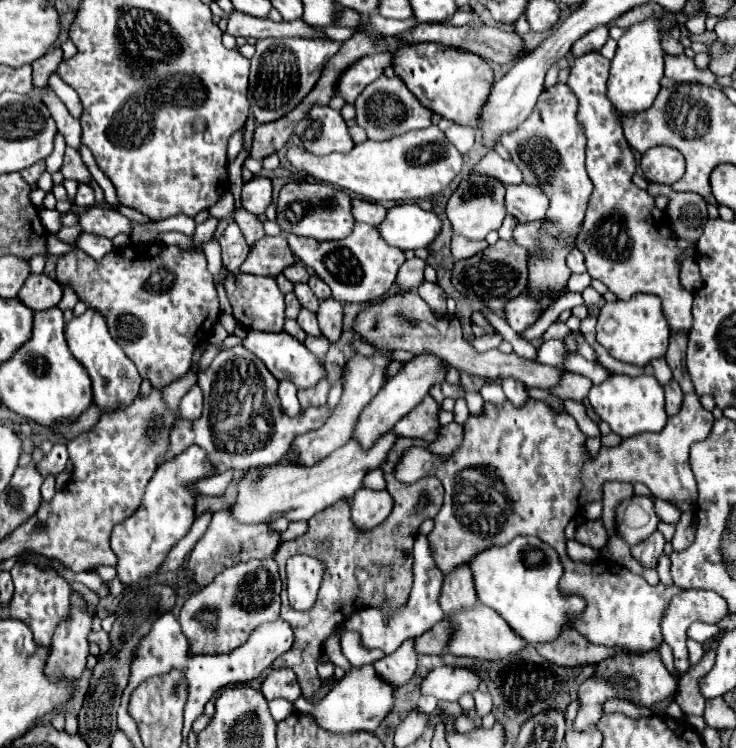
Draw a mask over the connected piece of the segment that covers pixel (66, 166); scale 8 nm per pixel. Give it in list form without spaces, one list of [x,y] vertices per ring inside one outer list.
[[[66,148],[64,164],[62,164],[62,176],[70,178],[70,180],[76,180],[76,182],[86,182],[86,184],[92,180],[92,176],[90,176],[88,168],[84,166],[78,150]]]

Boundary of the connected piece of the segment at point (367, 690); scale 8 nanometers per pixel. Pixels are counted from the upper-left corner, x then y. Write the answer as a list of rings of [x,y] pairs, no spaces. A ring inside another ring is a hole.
[[[360,666],[360,668],[350,668],[342,680],[336,682],[336,686],[326,694],[326,698],[320,704],[310,704],[304,696],[294,700],[294,708],[297,712],[312,714],[314,720],[330,730],[330,732],[374,732],[380,722],[390,714],[394,708],[394,692],[396,688],[380,678],[380,674],[374,670],[374,666]]]

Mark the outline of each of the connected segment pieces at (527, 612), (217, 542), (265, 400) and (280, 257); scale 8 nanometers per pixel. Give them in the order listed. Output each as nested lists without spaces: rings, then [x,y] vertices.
[[[516,536],[510,544],[506,544],[502,548],[488,548],[488,550],[480,552],[470,562],[470,568],[472,568],[472,574],[474,574],[478,600],[482,604],[490,606],[492,610],[496,610],[528,644],[556,640],[556,636],[560,636],[560,632],[564,632],[564,630],[574,626],[574,620],[586,608],[584,598],[572,596],[572,594],[564,596],[560,592],[558,582],[560,582],[560,578],[564,574],[564,568],[560,564],[558,552],[552,546],[544,544],[542,540],[538,540],[534,536]]]
[[[220,510],[212,516],[208,530],[188,556],[188,576],[200,586],[206,586],[214,580],[216,574],[220,574],[228,566],[234,566],[250,558],[270,558],[278,546],[278,538],[280,534],[270,532],[266,524],[242,524],[236,522],[228,510]]]
[[[242,346],[222,350],[206,370],[198,372],[198,386],[204,392],[204,412],[194,422],[176,420],[176,428],[172,428],[172,432],[170,432],[168,452],[164,454],[164,460],[160,460],[160,464],[164,464],[166,460],[176,458],[188,446],[196,444],[208,454],[208,460],[214,468],[214,474],[216,472],[222,474],[226,470],[250,470],[250,468],[256,468],[256,466],[274,466],[290,450],[290,444],[296,436],[300,436],[304,432],[310,432],[310,430],[316,430],[326,422],[332,408],[336,408],[336,404],[340,402],[340,396],[342,396],[342,380],[338,378],[330,388],[330,396],[328,396],[326,406],[308,408],[308,410],[300,412],[298,416],[290,418],[280,410],[280,402],[278,402],[278,394],[276,394],[278,380],[268,372],[268,368],[264,366],[264,362],[260,362],[258,356],[252,356],[252,352],[244,350]]]
[[[264,236],[252,244],[240,272],[256,276],[278,276],[286,266],[294,264],[294,254],[284,236]]]

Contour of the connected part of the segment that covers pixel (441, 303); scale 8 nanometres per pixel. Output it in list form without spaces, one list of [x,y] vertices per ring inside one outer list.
[[[424,280],[424,282],[418,286],[418,294],[430,304],[430,308],[432,308],[438,316],[446,316],[446,314],[448,314],[448,312],[446,312],[446,292],[444,292],[438,284]]]

